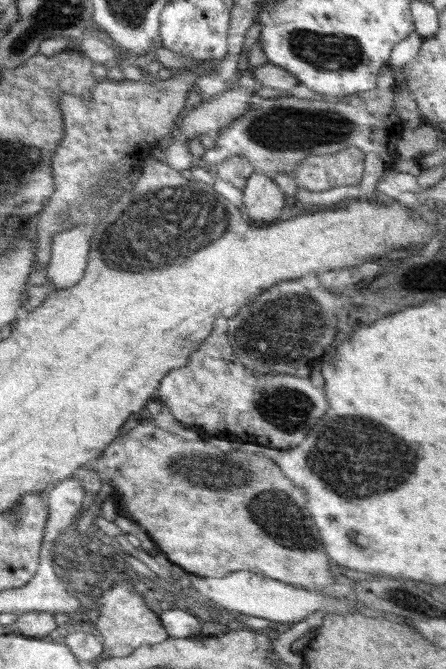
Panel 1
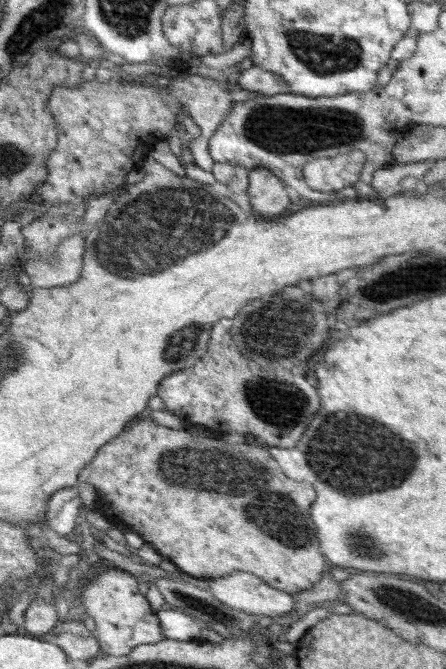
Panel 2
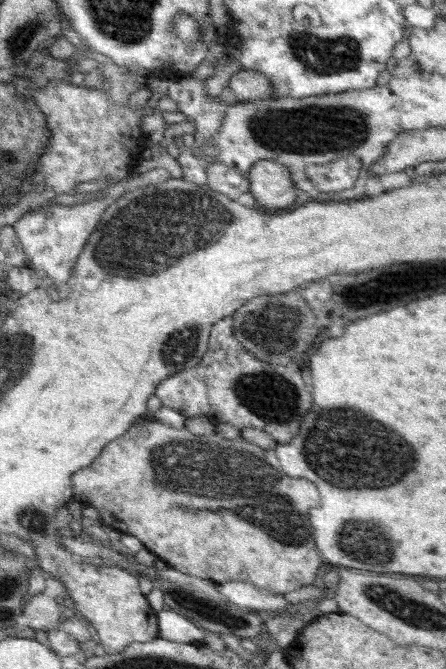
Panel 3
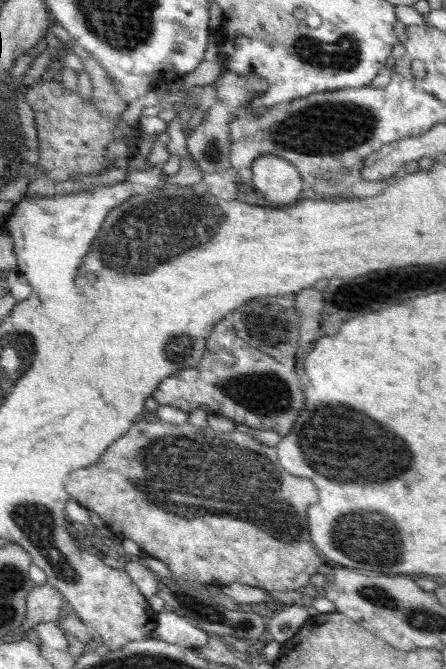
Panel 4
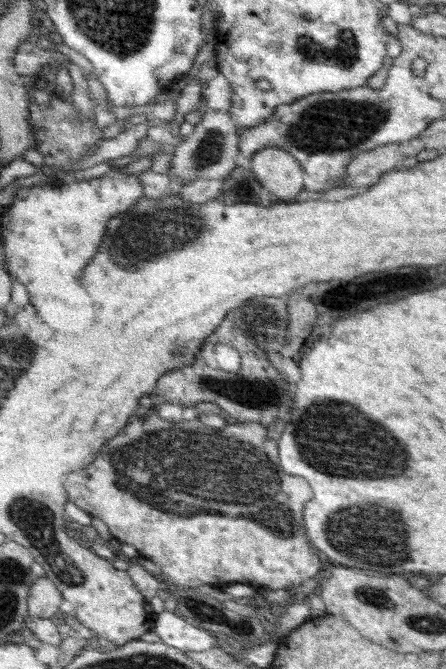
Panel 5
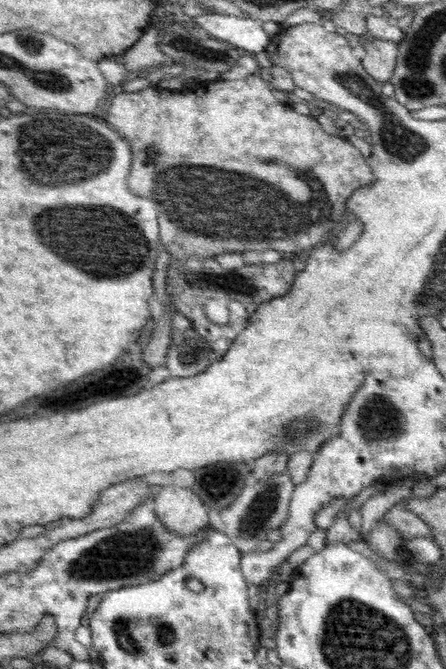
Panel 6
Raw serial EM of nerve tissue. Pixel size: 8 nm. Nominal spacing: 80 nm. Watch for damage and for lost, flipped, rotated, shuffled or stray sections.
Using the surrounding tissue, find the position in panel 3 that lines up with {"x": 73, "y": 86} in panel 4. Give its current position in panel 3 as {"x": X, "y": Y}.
{"x": 73, "y": 86}

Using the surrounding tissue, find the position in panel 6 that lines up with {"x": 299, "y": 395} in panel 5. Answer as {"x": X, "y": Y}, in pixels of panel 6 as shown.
{"x": 142, "y": 281}

